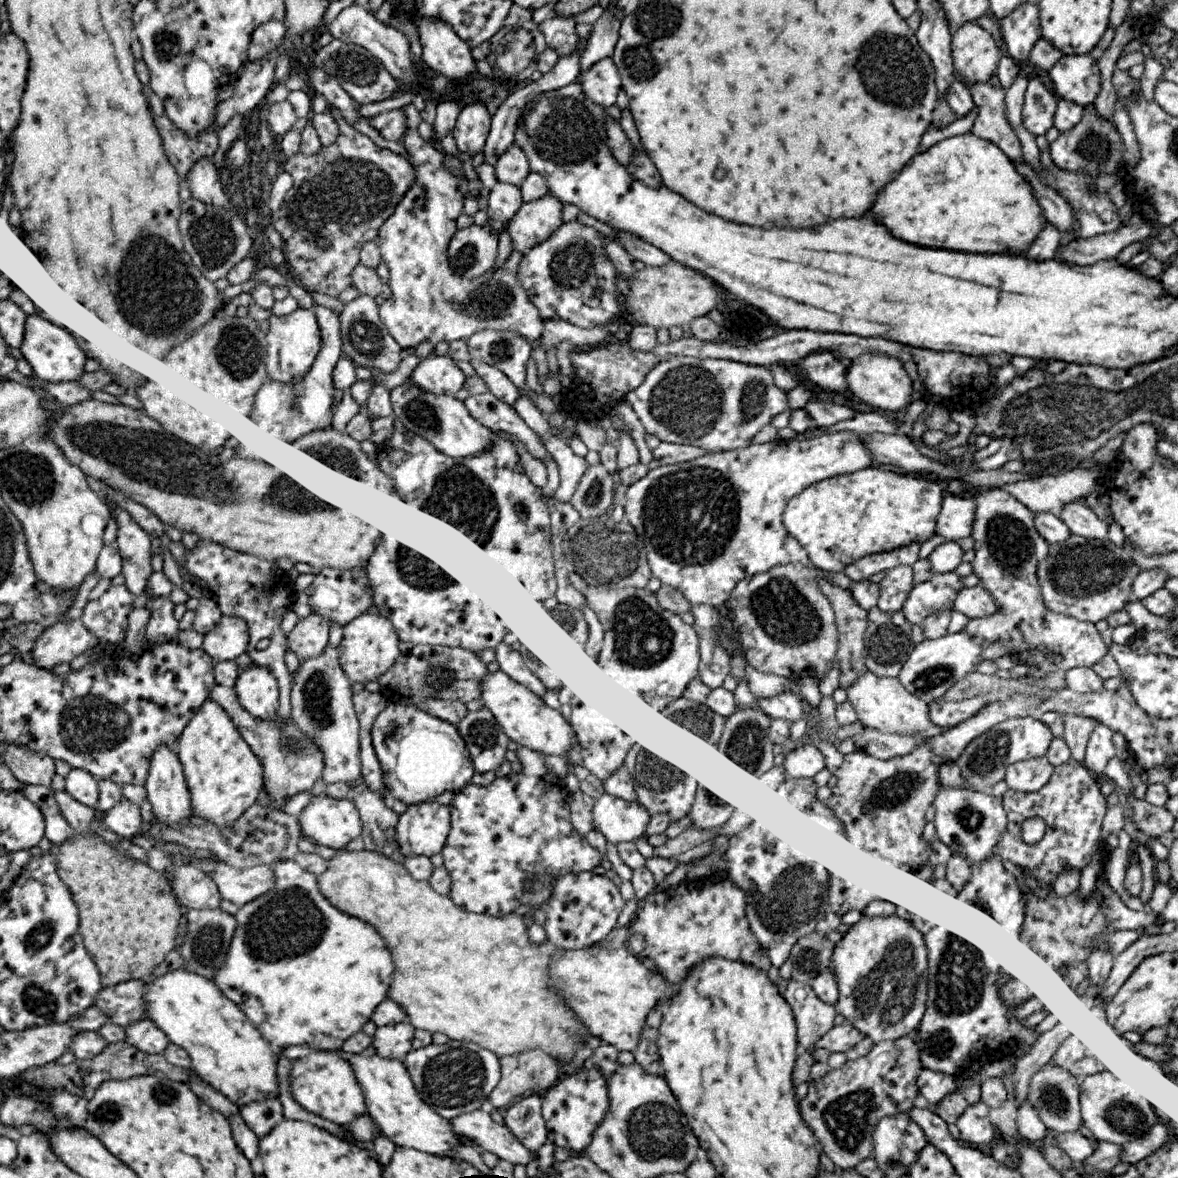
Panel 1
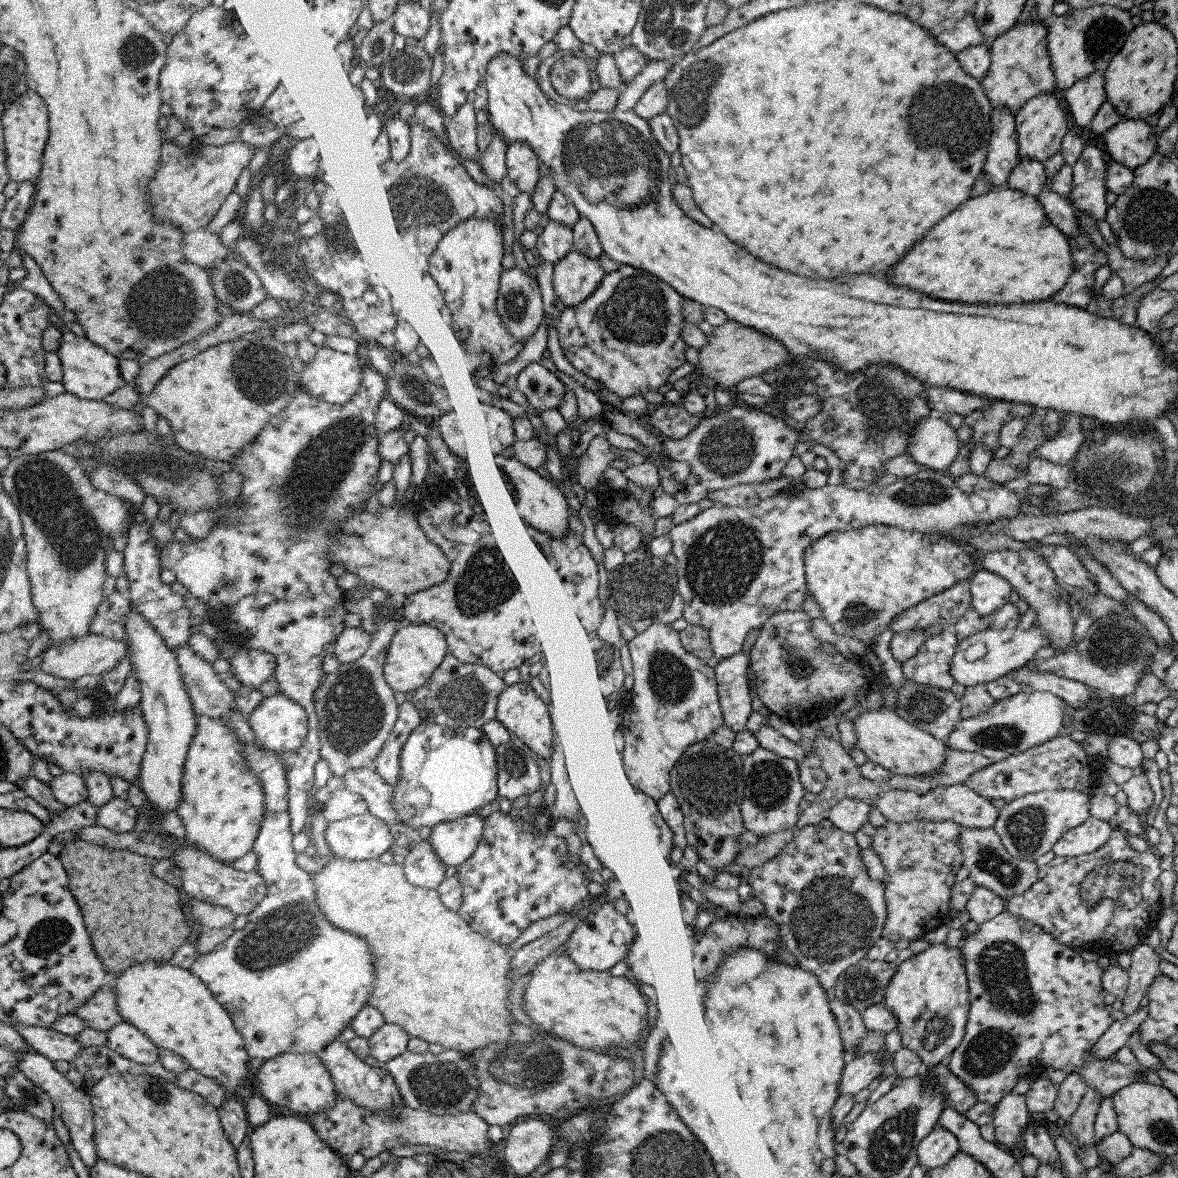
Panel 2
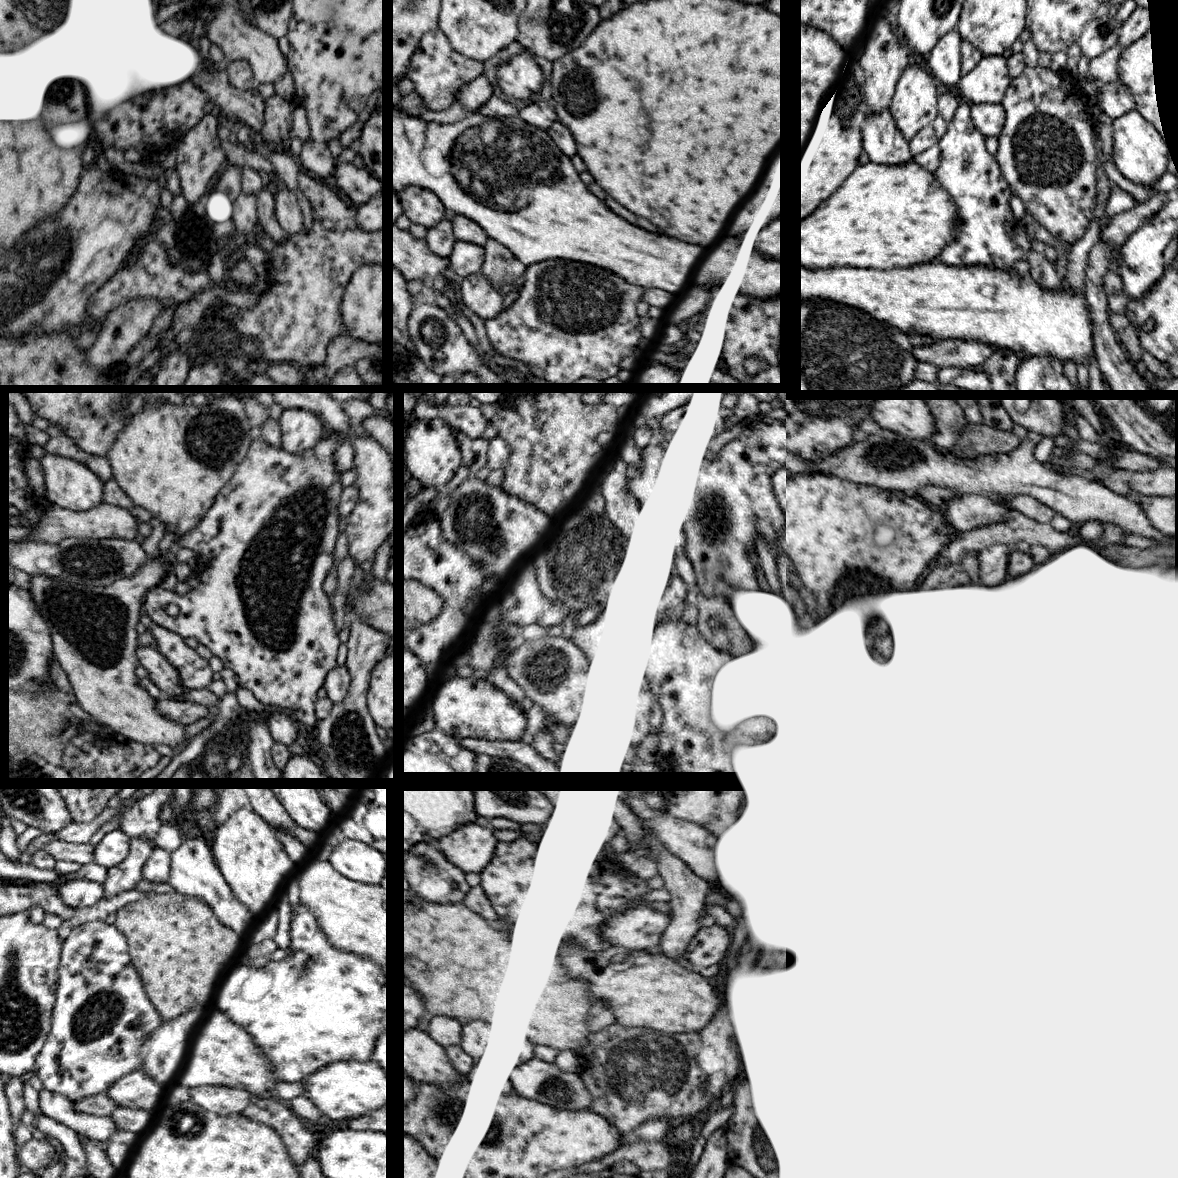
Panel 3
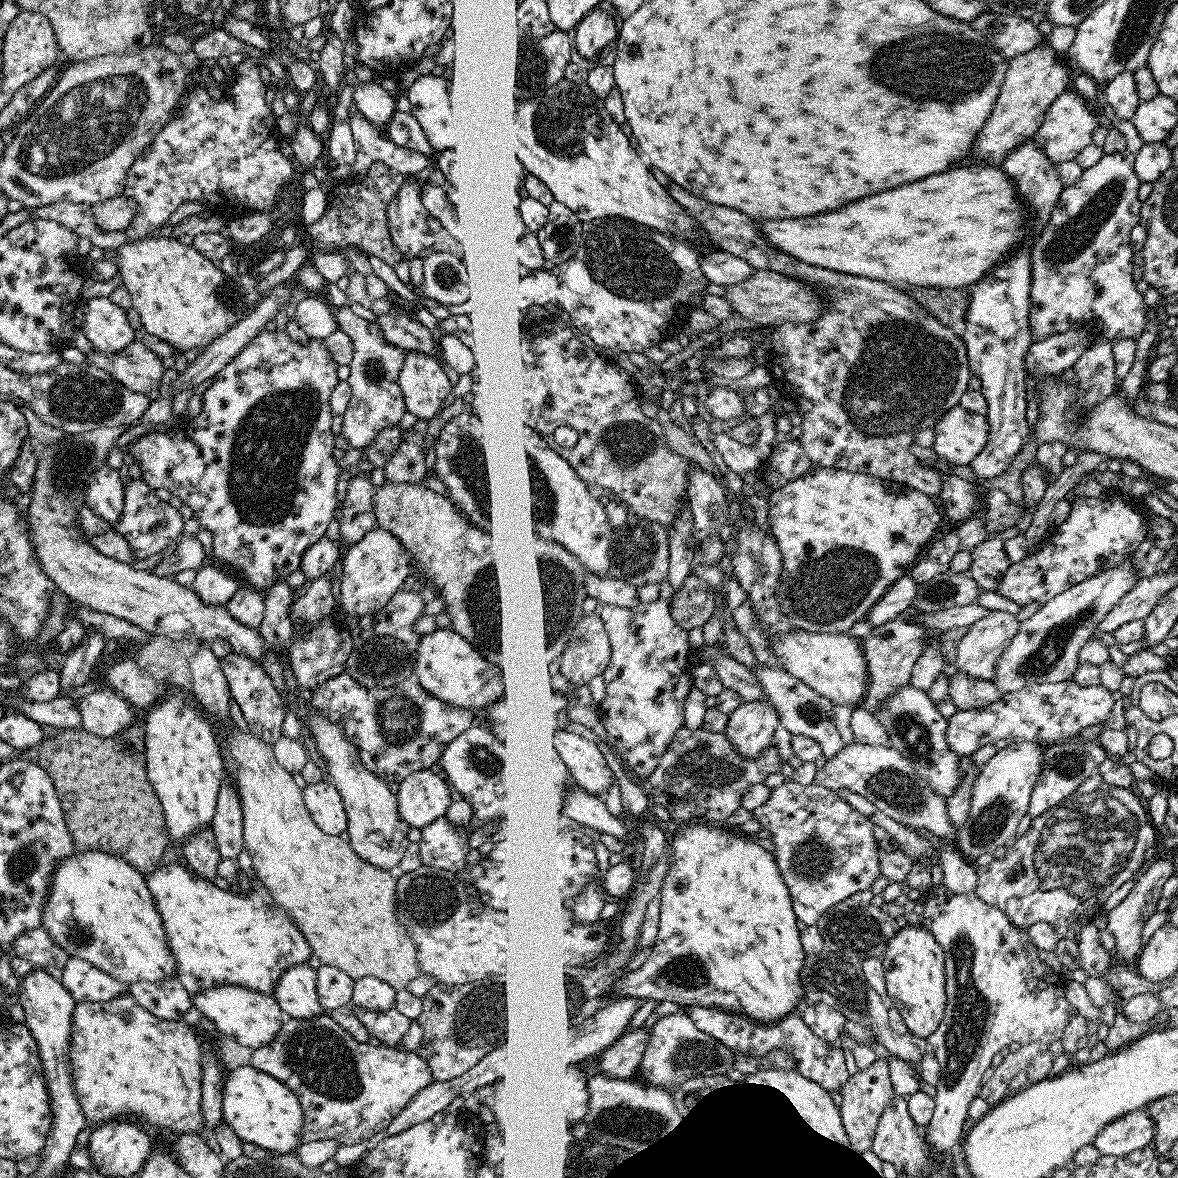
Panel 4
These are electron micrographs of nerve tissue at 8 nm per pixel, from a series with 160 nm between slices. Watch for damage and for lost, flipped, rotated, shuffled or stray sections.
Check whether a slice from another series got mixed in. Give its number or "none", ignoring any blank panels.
none

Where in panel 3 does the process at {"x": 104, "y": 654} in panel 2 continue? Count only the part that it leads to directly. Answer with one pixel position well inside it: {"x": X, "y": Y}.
{"x": 184, "y": 713}

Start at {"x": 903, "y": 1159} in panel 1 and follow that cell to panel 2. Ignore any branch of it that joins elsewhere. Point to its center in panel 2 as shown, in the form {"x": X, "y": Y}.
{"x": 938, "y": 1148}

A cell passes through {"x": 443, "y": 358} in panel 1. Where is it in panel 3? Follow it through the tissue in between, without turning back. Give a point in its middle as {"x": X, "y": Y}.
{"x": 433, "y": 451}

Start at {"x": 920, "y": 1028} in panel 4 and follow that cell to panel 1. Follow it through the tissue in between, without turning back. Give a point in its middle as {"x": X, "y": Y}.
{"x": 880, "y": 965}

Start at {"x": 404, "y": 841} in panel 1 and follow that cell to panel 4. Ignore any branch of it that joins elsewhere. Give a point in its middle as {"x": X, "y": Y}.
{"x": 424, "y": 798}

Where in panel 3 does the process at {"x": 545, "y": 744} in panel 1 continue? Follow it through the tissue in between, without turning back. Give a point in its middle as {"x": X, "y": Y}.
{"x": 473, "y": 709}

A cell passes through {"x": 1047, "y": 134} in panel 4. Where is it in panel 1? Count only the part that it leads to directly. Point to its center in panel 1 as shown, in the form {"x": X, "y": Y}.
{"x": 973, "y": 52}

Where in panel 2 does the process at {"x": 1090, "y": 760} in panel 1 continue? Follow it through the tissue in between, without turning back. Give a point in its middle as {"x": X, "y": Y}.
{"x": 1140, "y": 797}

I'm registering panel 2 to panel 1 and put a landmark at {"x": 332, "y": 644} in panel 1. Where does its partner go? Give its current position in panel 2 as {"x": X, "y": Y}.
{"x": 375, "y": 662}

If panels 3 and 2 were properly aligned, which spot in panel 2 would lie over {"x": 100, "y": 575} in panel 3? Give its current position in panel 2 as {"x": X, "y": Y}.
{"x": 100, "y": 480}

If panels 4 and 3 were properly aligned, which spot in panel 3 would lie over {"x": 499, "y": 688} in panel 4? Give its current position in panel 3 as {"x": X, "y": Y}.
{"x": 516, "y": 720}

